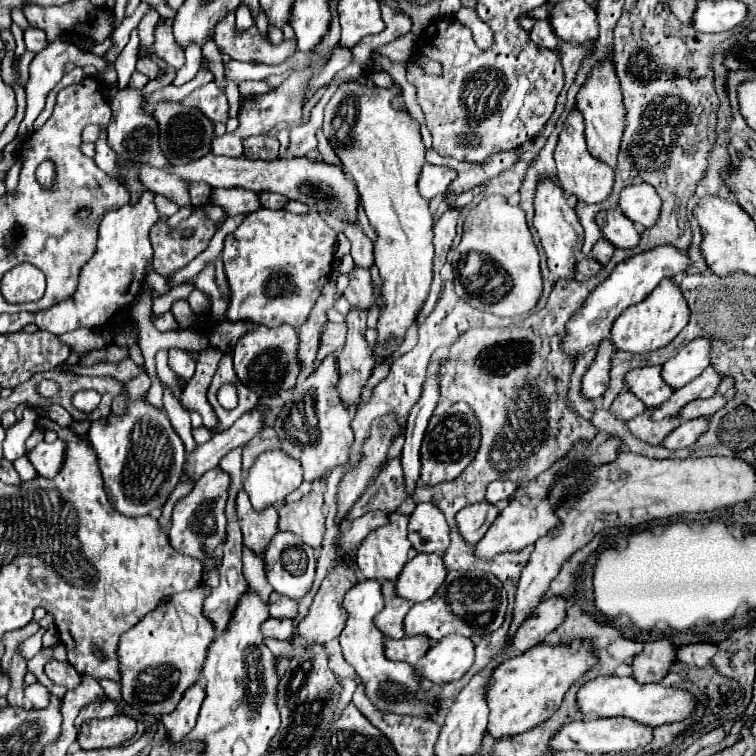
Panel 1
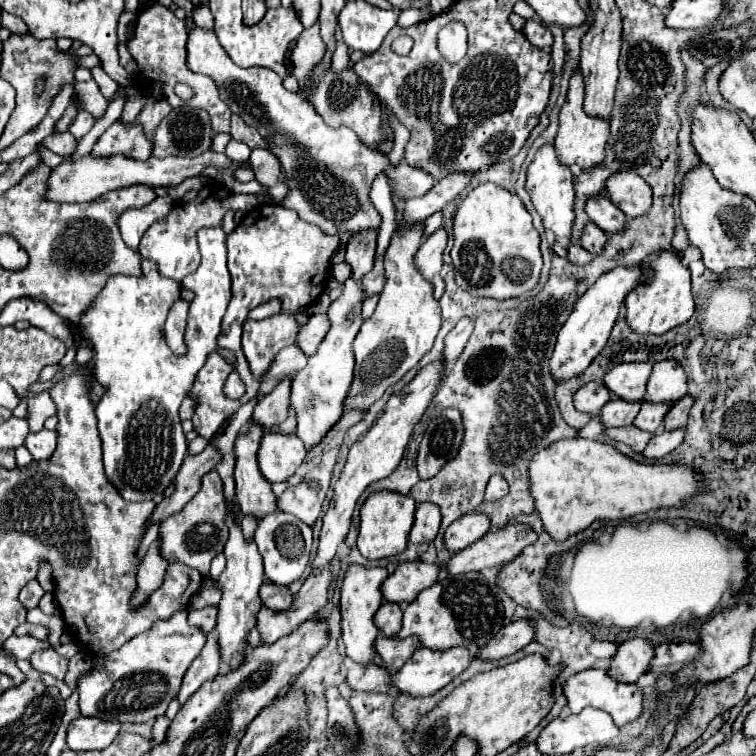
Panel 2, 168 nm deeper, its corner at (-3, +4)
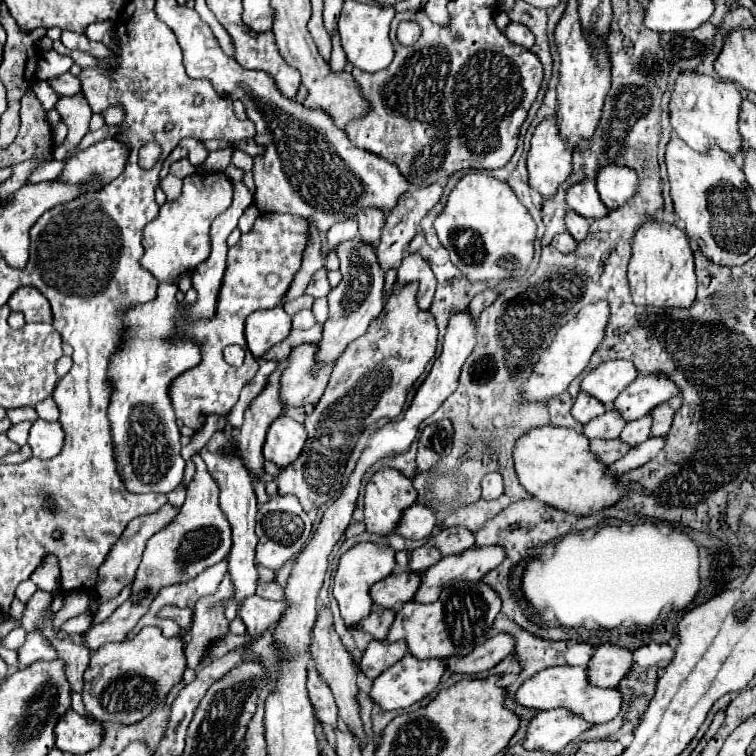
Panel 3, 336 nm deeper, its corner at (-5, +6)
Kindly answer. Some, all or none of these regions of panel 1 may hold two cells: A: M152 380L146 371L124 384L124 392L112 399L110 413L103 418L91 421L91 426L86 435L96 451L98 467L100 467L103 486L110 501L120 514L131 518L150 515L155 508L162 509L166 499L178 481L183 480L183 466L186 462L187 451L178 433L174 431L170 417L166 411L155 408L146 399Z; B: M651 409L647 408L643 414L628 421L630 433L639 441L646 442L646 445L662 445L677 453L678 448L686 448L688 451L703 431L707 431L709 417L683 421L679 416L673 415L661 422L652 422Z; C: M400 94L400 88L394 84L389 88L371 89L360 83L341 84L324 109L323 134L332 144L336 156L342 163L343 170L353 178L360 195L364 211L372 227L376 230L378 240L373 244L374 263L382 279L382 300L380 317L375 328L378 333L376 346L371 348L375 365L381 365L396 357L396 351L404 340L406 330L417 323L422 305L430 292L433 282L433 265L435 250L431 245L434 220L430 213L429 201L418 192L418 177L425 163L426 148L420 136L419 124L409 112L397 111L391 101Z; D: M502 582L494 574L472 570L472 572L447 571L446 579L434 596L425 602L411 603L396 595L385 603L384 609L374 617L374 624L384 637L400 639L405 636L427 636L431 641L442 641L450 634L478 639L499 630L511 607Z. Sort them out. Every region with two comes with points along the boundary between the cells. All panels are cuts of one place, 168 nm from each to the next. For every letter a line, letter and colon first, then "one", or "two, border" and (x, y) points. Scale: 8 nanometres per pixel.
A: one
B: two, border (682, 420), (671, 432), (661, 444)
C: one
D: two, border (413, 603), (402, 620), (405, 635)

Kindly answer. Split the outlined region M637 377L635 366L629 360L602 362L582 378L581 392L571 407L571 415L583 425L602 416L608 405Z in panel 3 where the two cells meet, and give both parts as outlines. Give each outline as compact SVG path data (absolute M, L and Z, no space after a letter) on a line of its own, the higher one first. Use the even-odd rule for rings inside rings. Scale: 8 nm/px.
M629 360L605 361L584 375L580 390L608 407L637 377L635 366Z
M579 392L576 400L571 407L571 415L577 422L587 424L590 420L594 420L597 416L602 416L607 411L607 407L593 397L586 395L586 392Z

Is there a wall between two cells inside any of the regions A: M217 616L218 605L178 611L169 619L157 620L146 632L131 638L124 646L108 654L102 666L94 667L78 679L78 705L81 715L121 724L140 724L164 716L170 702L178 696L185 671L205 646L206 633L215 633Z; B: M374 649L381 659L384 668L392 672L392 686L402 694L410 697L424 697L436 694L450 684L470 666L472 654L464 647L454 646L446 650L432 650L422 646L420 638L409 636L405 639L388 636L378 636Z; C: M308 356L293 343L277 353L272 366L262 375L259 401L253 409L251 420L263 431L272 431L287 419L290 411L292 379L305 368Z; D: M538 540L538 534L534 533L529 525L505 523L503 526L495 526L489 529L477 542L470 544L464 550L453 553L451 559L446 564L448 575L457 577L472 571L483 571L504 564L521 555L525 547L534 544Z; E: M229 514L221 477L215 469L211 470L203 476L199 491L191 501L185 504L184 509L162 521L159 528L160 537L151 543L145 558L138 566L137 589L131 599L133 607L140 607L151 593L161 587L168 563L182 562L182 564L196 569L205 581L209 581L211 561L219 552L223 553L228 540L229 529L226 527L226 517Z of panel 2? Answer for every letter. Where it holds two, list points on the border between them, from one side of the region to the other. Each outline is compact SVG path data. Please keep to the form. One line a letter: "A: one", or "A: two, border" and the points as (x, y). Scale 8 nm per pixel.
A: two, border (187, 610), (187, 621), (192, 625), (196, 625), (205, 633)
B: two, border (421, 644), (406, 660), (393, 674)
C: two, border (291, 379), (284, 378), (268, 393), (259, 398)
D: one
E: two, border (160, 537), (160, 553), (168, 562)

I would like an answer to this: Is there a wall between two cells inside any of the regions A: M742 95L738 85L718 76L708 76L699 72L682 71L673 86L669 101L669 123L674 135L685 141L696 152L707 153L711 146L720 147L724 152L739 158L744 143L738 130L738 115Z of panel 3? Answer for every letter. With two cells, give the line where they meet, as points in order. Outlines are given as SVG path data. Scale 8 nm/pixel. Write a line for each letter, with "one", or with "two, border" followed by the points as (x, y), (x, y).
A: one

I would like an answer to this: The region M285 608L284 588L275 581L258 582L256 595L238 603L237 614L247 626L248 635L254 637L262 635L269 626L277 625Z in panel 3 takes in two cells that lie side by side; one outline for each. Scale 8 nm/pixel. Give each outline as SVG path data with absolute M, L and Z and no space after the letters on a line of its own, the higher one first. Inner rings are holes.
M275 581L258 582L256 586L256 595L265 600L280 601L284 600L284 588L281 588Z
M258 595L248 596L238 603L237 614L252 637L262 635L269 626L277 625L287 604L284 600L265 600Z

